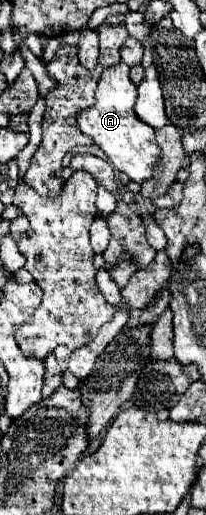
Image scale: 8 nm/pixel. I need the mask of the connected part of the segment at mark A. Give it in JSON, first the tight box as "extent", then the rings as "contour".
{"extent":[78,62,162,184],"contour":[[[120,62],[104,70],[96,88],[96,104],[78,116],[78,126],[80,130],[84,130],[86,136],[94,140],[98,148],[104,150],[104,154],[118,172],[124,172],[132,182],[142,184],[154,176],[154,168],[160,164],[162,152],[156,142],[154,128],[136,118],[134,102],[136,86],[130,80],[130,68]]]}

